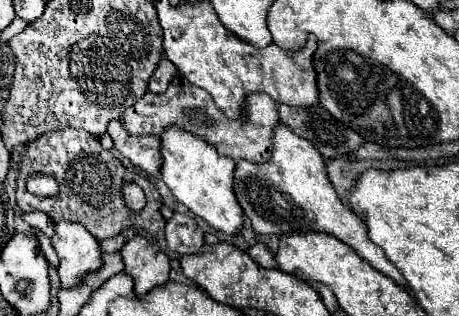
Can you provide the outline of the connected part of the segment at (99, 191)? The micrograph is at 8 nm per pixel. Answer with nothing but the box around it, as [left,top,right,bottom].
[17,128,165,242]

